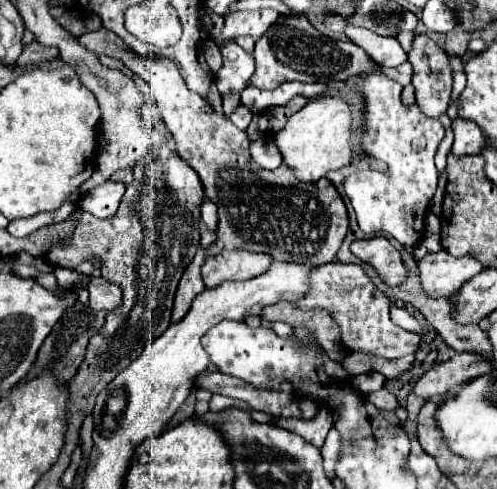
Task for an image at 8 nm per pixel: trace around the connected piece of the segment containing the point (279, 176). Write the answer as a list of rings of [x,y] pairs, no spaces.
[[[103,27],[79,36],[77,42],[95,54],[123,60],[129,70],[149,82],[159,104],[159,114],[173,134],[181,160],[185,160],[185,164],[199,174],[205,196],[217,206],[217,240],[207,248],[199,248],[191,264],[185,268],[175,294],[173,322],[179,322],[189,312],[191,300],[205,290],[205,282],[201,278],[205,258],[219,254],[225,248],[265,252],[275,260],[313,266],[335,260],[337,250],[349,232],[349,216],[339,192],[329,180],[297,182],[285,164],[281,164],[277,170],[261,168],[249,154],[251,140],[247,132],[239,130],[223,114],[217,114],[205,98],[193,94],[185,86],[175,62],[169,62],[167,58],[143,58],[133,54],[129,48],[125,48],[117,34],[107,32]]]

